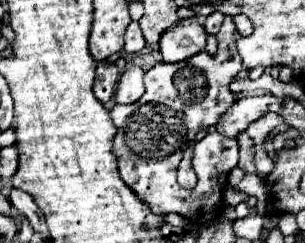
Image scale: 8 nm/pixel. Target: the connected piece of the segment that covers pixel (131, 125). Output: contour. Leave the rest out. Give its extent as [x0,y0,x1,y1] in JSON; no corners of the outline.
[111,19,243,225]

